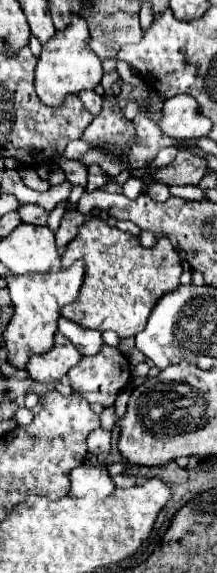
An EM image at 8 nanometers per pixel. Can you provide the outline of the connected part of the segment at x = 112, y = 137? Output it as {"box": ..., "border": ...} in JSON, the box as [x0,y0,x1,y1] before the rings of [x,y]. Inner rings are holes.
{"box":[84,97,136,153],"border":[[[104,97],[104,109],[98,117],[94,117],[94,121],[88,125],[88,129],[84,131],[84,141],[92,143],[94,147],[100,149],[112,149],[118,153],[126,153],[128,145],[132,145],[136,141],[136,133],[134,133],[134,123],[124,119],[124,113],[114,113]]]}

